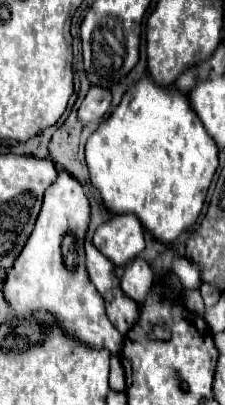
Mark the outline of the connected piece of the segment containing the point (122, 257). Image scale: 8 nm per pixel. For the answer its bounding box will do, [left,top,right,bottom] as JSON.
[92,214,144,268]

